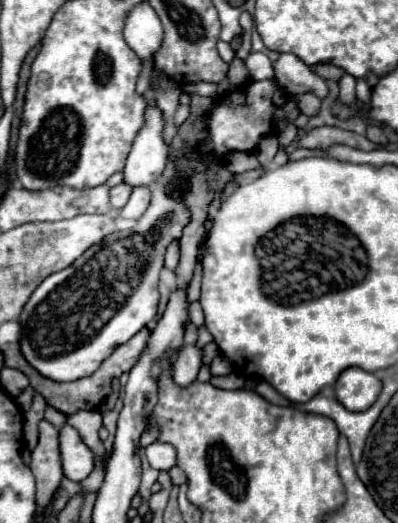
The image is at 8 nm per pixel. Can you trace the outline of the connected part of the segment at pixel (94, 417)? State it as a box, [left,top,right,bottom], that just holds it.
[67,411,103,461]

